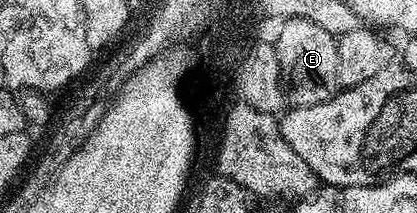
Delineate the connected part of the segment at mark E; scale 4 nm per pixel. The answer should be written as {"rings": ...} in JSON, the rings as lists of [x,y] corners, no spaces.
{"rings":[[[287,17],[281,22],[278,38],[272,44],[276,51],[276,63],[280,65],[280,75],[287,102],[291,106],[315,105],[334,96],[340,86],[336,79],[335,34],[324,31],[316,23],[299,17]]]}

